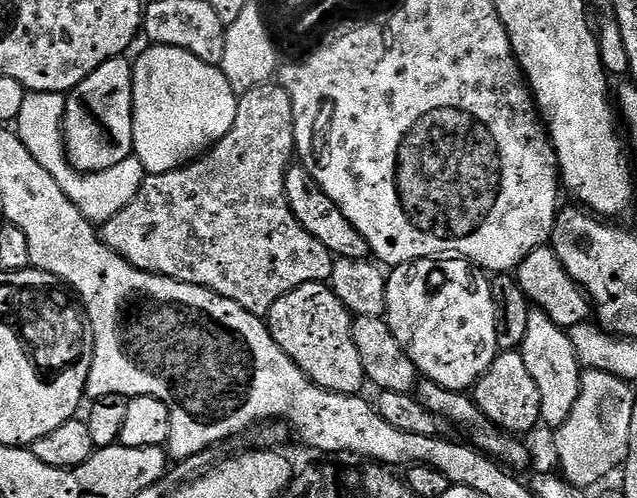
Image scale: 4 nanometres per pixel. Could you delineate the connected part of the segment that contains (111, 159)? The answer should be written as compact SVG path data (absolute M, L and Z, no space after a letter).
M126 56L109 58L96 72L92 72L80 85L65 95L66 111L62 117L62 137L65 143L66 157L70 165L83 174L104 172L116 168L120 160L134 153L134 68L131 59Z

